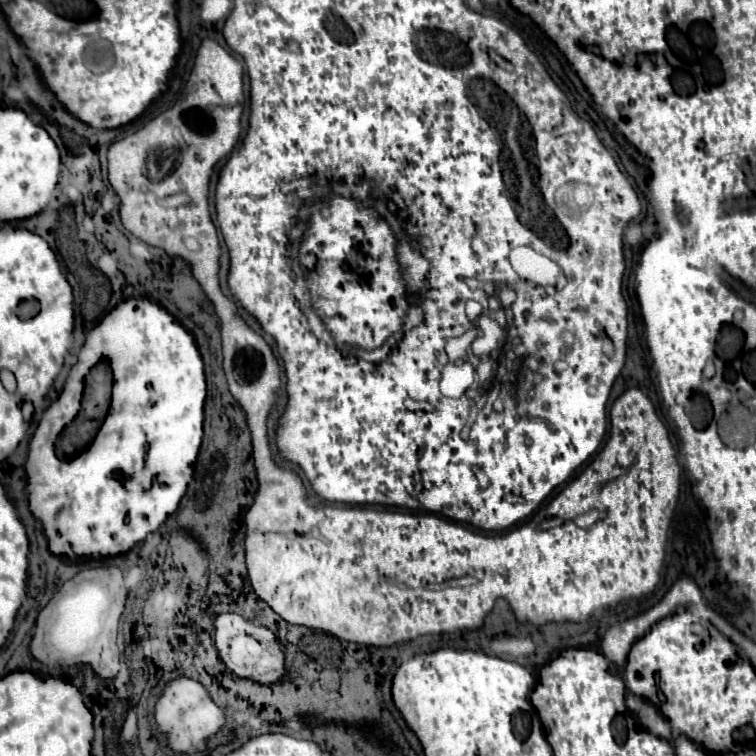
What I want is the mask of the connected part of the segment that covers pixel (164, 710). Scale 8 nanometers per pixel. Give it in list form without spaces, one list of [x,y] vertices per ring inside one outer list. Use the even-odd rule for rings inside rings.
[[[180,677],[166,685],[162,697],[156,703],[156,723],[160,731],[164,731],[170,739],[170,747],[174,751],[182,753],[194,753],[198,749],[204,749],[206,737],[218,733],[225,726],[226,718],[212,699],[208,697],[206,689],[188,677]]]

